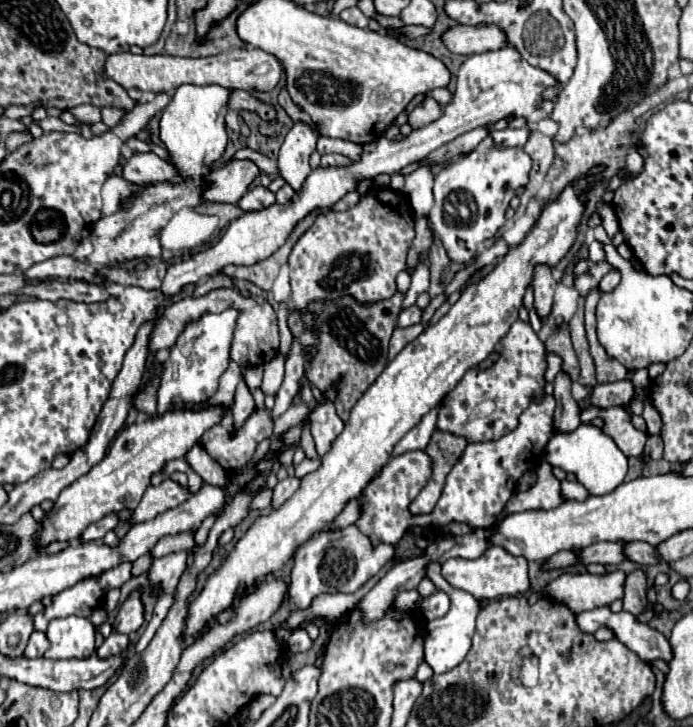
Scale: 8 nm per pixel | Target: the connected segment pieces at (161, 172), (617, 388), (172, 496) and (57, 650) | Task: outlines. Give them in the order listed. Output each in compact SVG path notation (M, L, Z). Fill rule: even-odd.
M133 152L131 158L123 162L123 178L133 184L157 184L159 180L179 180L175 168L161 160L157 154Z
M627 378L627 380L615 382L615 384L597 384L591 390L589 402L585 402L585 400L579 402L579 408L585 410L591 406L597 406L597 408L625 406L625 404L629 404L631 398L633 398L633 382Z
M165 478L159 486L149 486L143 494L139 506L133 510L133 522L147 522L153 520L157 514L177 508L185 500L189 500L193 494L189 486L181 486L171 478Z
M55 618L49 622L45 634L51 642L45 656L51 660L83 660L95 654L95 626L89 622L89 618Z

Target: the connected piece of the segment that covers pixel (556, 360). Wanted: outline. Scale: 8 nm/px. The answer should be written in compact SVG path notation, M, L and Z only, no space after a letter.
M547 356L547 370L545 370L545 380L553 382L555 376L561 370L561 358L559 356Z

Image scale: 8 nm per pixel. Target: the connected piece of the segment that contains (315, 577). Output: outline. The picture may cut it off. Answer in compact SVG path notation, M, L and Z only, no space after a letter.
M355 524L343 532L319 532L295 552L295 568L291 572L289 596L293 610L307 610L319 594L353 594L371 580L395 554L397 544L373 544Z

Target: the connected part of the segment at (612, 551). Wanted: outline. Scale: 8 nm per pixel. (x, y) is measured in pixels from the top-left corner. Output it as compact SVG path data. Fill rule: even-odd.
M617 540L617 542L599 542L599 544L591 544L583 550L581 554L581 564L619 564L625 560L625 542Z

